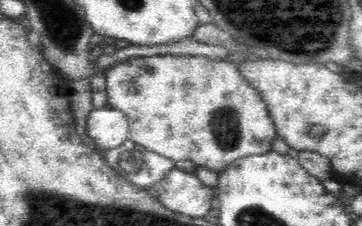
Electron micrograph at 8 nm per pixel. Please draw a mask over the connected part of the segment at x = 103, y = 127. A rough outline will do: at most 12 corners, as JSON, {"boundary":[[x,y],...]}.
{"boundary":[[93,109],[87,132],[100,151],[129,138],[127,115]]}

